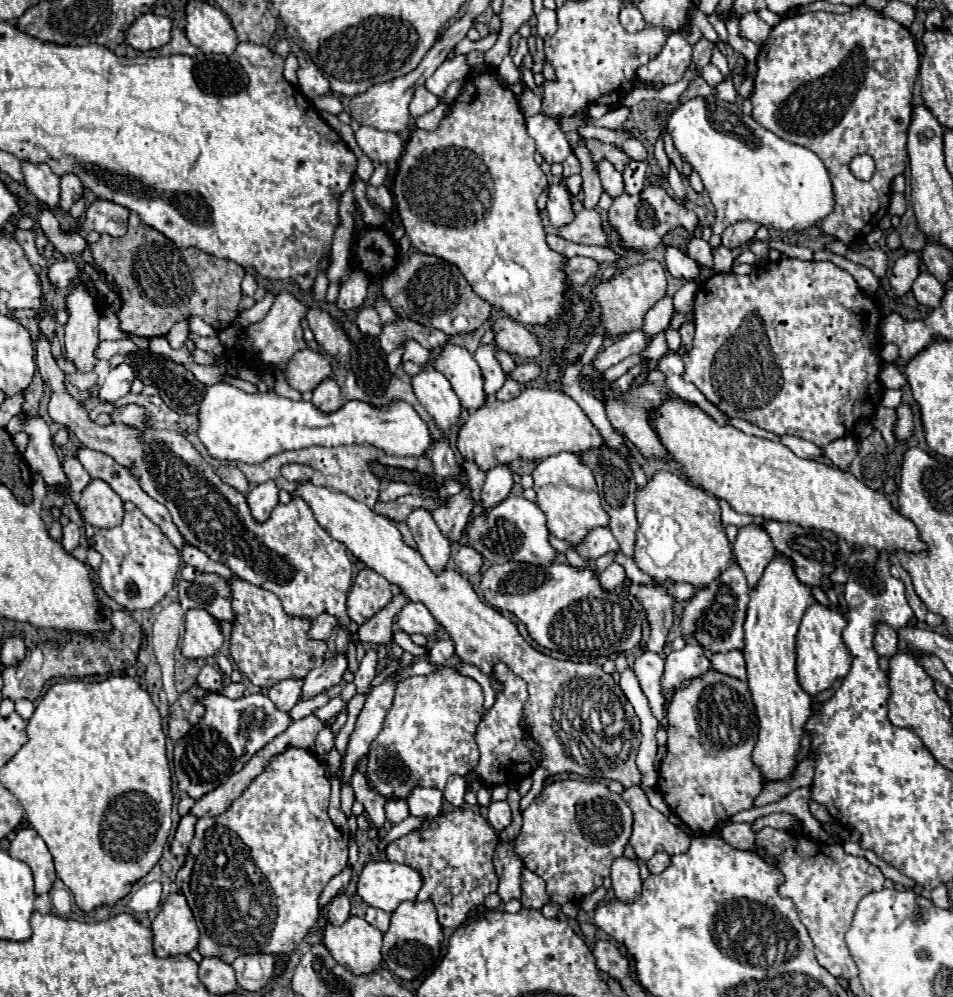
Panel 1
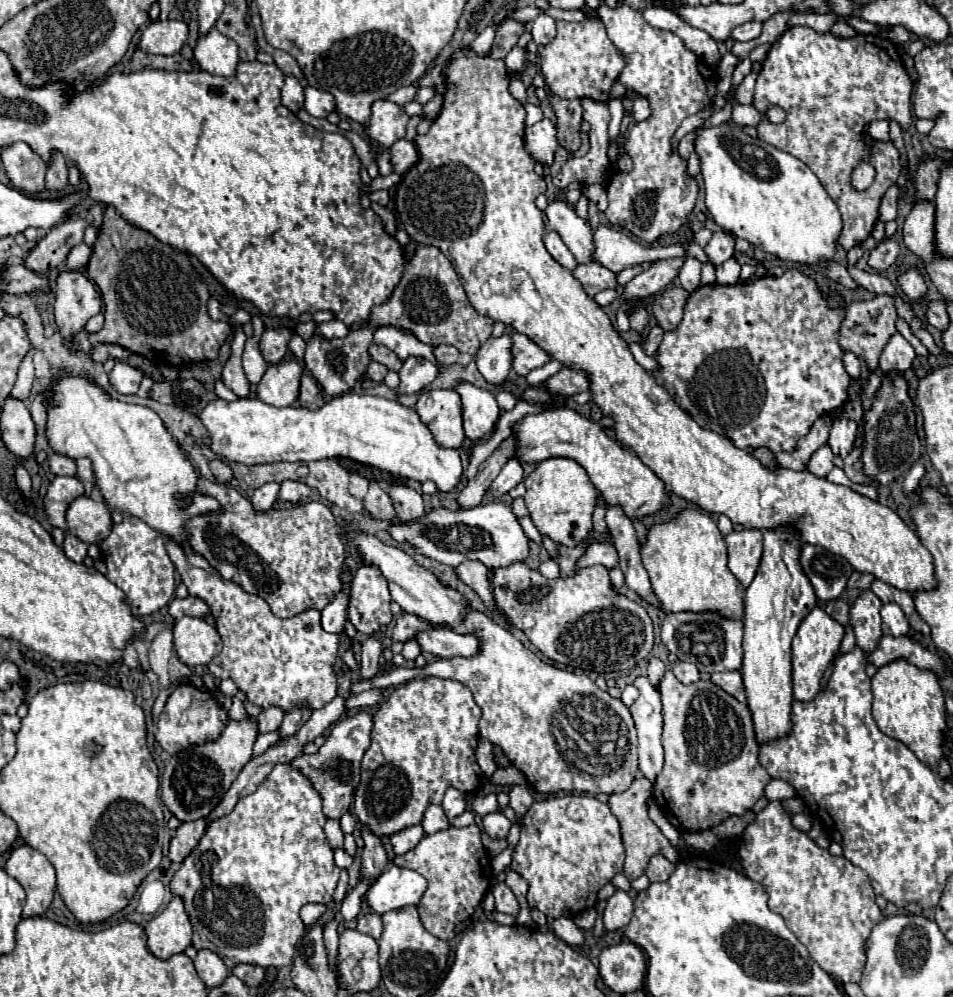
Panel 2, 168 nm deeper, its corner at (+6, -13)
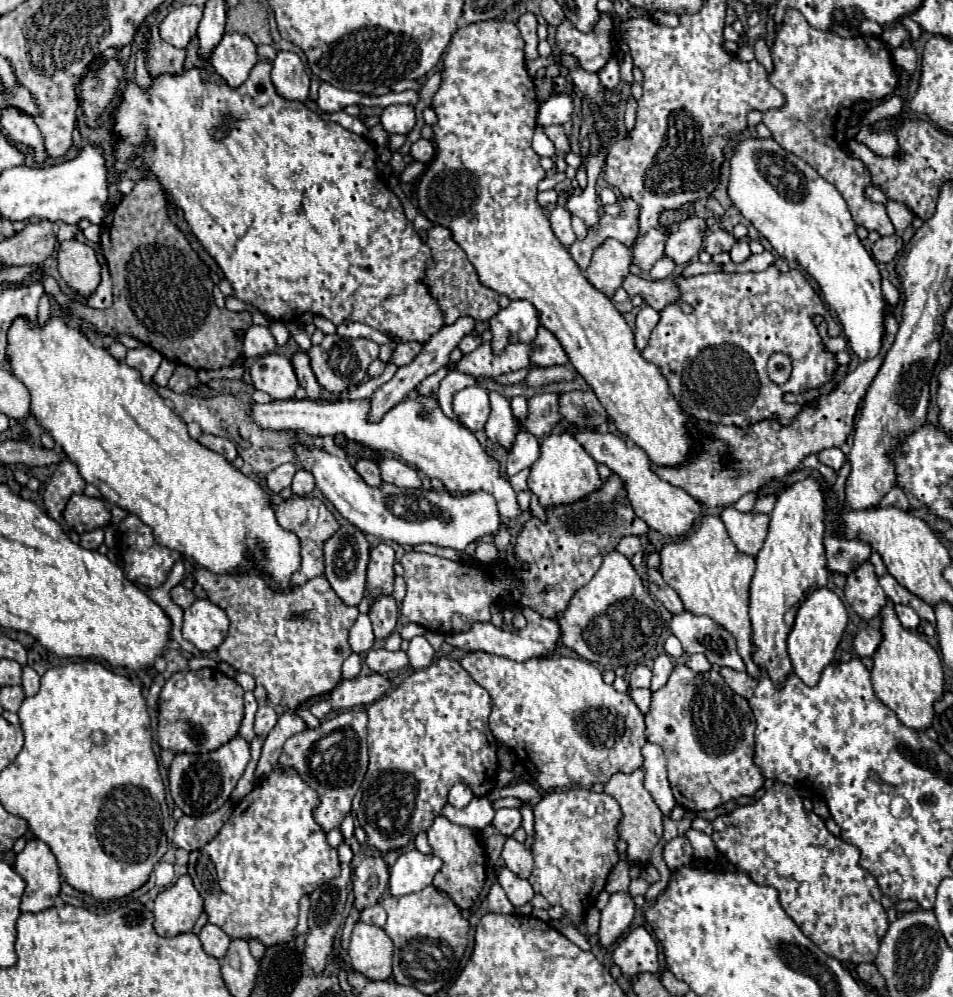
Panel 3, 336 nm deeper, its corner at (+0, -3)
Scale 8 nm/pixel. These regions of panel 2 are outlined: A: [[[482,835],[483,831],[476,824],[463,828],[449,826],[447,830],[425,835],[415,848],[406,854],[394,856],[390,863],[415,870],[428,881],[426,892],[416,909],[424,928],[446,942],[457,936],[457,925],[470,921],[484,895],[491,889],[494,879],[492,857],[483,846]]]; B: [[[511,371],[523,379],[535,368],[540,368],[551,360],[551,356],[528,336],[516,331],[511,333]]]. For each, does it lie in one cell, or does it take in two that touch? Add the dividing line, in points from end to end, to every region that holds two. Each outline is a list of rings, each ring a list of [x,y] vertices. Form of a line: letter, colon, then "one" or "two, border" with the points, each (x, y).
A: one
B: one

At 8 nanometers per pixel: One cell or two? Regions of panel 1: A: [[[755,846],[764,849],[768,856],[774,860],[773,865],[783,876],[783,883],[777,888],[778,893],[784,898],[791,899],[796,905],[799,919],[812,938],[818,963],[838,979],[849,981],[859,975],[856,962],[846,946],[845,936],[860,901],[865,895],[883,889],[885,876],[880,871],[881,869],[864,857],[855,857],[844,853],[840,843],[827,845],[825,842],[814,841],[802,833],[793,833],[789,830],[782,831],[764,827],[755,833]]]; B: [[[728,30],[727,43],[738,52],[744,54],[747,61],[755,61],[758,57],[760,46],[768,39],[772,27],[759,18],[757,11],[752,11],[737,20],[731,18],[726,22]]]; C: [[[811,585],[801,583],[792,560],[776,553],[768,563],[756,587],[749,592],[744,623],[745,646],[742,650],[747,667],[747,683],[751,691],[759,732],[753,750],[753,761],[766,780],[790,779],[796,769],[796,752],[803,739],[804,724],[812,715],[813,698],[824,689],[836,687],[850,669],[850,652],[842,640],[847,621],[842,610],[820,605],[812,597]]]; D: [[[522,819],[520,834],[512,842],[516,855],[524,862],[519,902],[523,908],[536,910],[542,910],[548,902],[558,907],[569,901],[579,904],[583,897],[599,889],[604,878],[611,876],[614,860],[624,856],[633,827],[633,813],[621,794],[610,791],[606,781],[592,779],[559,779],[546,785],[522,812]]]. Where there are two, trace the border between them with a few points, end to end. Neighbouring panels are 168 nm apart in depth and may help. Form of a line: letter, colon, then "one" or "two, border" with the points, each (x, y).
A: one
B: two, border (739, 20), (740, 34), (759, 46)
C: two, border (815, 602), (803, 613), (795, 635), (796, 677), (798, 683), (813, 697)
D: two, border (524, 866), (535, 872), (543, 881), (550, 901)

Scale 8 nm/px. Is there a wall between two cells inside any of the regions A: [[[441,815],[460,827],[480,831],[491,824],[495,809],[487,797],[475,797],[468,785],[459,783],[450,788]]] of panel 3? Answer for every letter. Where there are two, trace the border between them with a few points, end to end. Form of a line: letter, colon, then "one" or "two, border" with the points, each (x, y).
A: two, border (475, 797), (463, 807), (456, 807), (447, 803)

